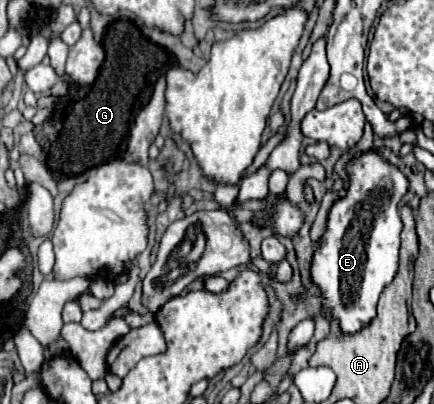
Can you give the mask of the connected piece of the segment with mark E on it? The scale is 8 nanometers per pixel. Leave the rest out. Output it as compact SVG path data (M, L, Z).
M376 150L354 158L348 164L348 174L350 174L350 186L346 190L346 198L336 200L328 218L328 230L322 238L320 248L314 254L312 280L314 284L318 284L322 298L326 300L326 306L332 312L332 318L340 320L342 332L356 334L376 316L378 296L384 290L384 286L392 282L398 270L398 248L400 248L400 232L402 232L398 202L408 190L408 180L398 168L382 160L382 156Z

